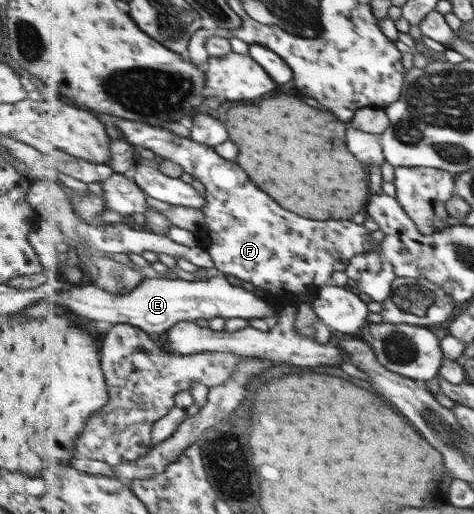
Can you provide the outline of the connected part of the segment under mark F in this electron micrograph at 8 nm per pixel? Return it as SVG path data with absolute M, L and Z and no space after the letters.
M114 119L129 142L181 165L194 180L203 182L207 203L201 210L206 216L198 235L201 246L210 252L222 273L281 295L285 295L285 291L297 295L317 293L323 286L334 285L333 273L346 271L350 261L359 254L382 250L381 243L369 240L371 232L362 224L346 219L313 221L283 209L251 181L241 165L223 159L213 147L189 137L179 137L161 126Z

